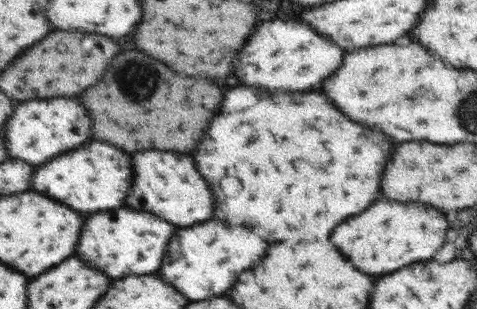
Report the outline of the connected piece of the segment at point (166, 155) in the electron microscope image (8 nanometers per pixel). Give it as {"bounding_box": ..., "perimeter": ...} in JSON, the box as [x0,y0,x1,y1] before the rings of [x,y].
{"bounding_box":[126,149,214,226],"perimeter":[[[148,149],[132,153],[132,196],[126,196],[126,204],[136,210],[148,210],[178,226],[192,226],[194,222],[206,222],[214,216],[212,192],[204,176],[198,172],[191,153],[177,153],[160,149]]]}

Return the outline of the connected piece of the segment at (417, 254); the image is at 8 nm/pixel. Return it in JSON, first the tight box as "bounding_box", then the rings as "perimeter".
{"bounding_box":[332,200,450,274],"perimeter":[[[382,200],[370,206],[366,212],[352,216],[342,222],[332,232],[332,242],[350,258],[350,262],[366,274],[388,274],[398,268],[404,268],[412,262],[432,258],[438,248],[446,244],[446,234],[450,224],[438,208],[424,206],[420,202],[398,202]]]}

